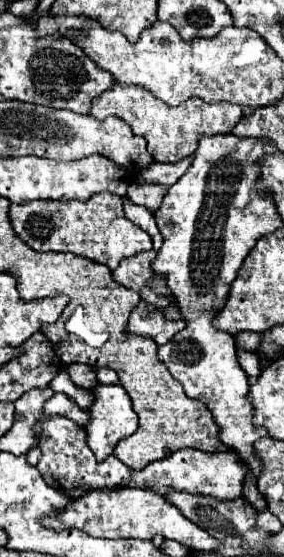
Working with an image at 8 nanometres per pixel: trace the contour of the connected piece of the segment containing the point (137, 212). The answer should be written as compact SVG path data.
M124 197L124 209L126 209L126 217L128 217L132 223L136 223L136 225L142 227L144 231L148 231L148 235L152 237L154 249L158 251L158 249L162 247L162 235L160 235L160 231L158 231L158 227L156 227L154 215L152 215L148 209L140 207L140 205L130 203L126 197Z

